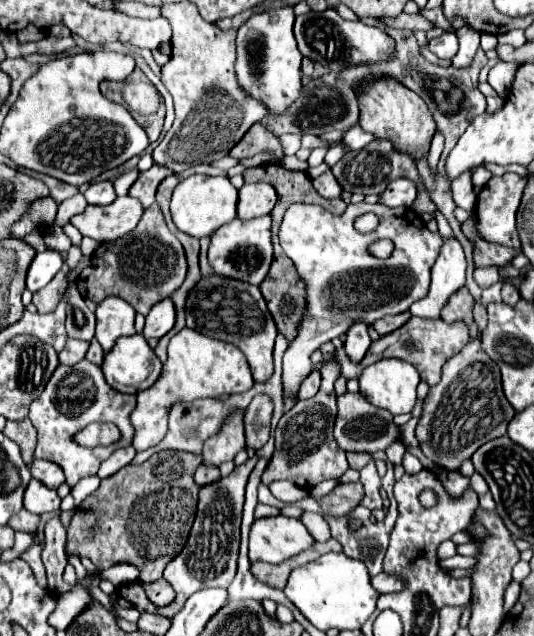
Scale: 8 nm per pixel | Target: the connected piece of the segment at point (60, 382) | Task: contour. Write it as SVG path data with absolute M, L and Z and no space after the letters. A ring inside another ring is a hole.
M81 360L79 364L67 368L59 366L55 370L55 376L51 376L49 384L41 392L37 400L33 400L29 408L29 420L37 428L37 450L35 458L45 458L61 466L65 474L65 484L73 488L81 478L97 474L103 460L111 456L111 452L131 446L133 442L133 424L129 420L133 408L137 406L137 398L133 394L121 394L113 390L105 378L99 366L91 364L89 360ZM91 422L113 422L121 430L121 440L111 446L97 446L97 448L85 448L79 446L73 436L83 430Z

